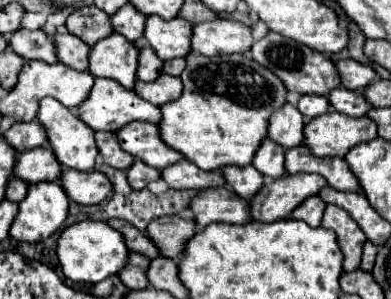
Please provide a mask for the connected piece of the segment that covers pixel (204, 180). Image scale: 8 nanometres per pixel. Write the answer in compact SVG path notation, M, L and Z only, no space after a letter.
M179 161L171 167L165 167L161 171L161 177L169 183L171 189L195 189L195 191L203 191L209 187L225 187L225 177L221 171L213 171L213 173L205 173L201 169L197 169L197 165L193 165L191 161Z

